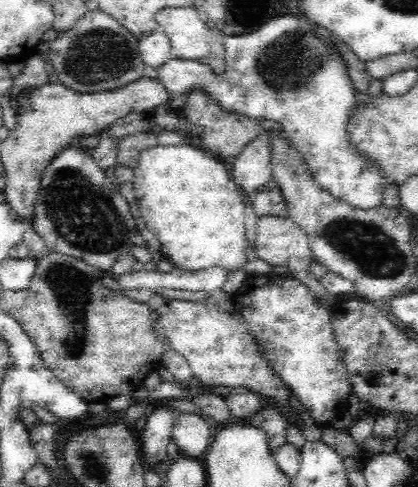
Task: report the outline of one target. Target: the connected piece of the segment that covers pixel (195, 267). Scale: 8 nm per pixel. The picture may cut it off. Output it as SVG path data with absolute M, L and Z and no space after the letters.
M181 144L181 146L153 146L145 152L141 152L141 160L139 164L135 166L133 170L133 190L135 190L135 196L137 196L137 206L139 206L139 214L143 216L143 220L147 222L147 230L161 242L161 254L165 260L169 260L177 270L185 270L185 272L201 272L201 270L207 270L207 272L213 272L213 270L225 270L225 272L239 272L247 266L249 262L249 240L245 236L245 196L241 194L241 188L233 182L231 178L231 166L227 162L221 162L219 158L211 156L211 154L205 154L203 150L197 150L197 148L191 148L189 144Z

